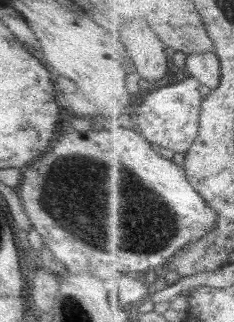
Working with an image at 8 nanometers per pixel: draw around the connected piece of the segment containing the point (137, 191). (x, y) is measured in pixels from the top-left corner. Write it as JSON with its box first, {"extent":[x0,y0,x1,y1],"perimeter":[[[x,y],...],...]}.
{"extent":[16,123,218,283],"perimeter":[[[93,123],[87,132],[85,130],[79,130],[77,132],[63,134],[63,138],[59,138],[53,144],[51,152],[47,152],[41,160],[23,166],[22,178],[16,191],[31,228],[35,229],[40,235],[43,247],[50,250],[54,258],[64,264],[65,273],[67,274],[85,272],[104,280],[110,277],[119,277],[127,283],[133,283],[137,279],[144,280],[145,274],[147,276],[153,276],[157,270],[164,270],[165,265],[172,256],[175,256],[181,248],[187,246],[191,240],[197,240],[197,238],[201,238],[207,232],[211,232],[211,230],[217,228],[218,216],[215,214],[215,210],[209,207],[207,201],[205,201],[205,197],[200,192],[197,192],[196,188],[193,188],[193,185],[188,181],[184,167],[178,166],[173,160],[167,160],[155,152],[151,148],[151,143],[132,123],[123,123],[121,125],[97,125]]]}

